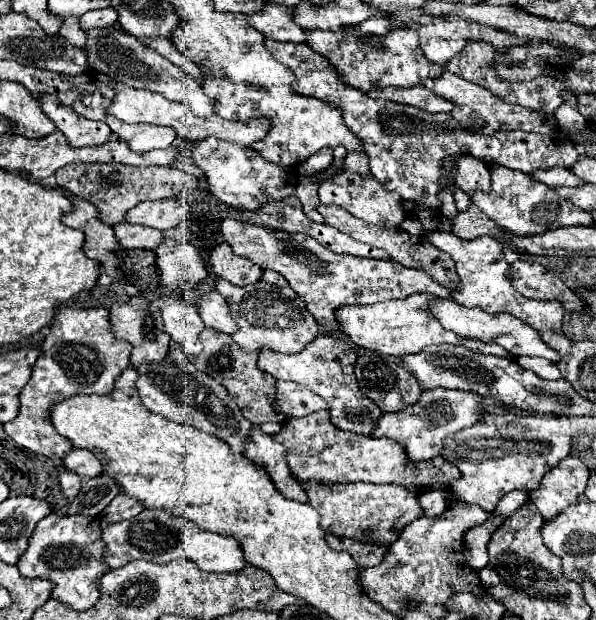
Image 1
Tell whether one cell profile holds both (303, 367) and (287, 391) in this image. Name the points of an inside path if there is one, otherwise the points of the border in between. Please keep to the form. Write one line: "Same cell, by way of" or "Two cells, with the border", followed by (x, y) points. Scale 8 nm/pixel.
Two cells, with the border (277, 381), (292, 381), (296, 382), (296, 384), (307, 386), (312, 392), (315, 392), (327, 402), (327, 410)

